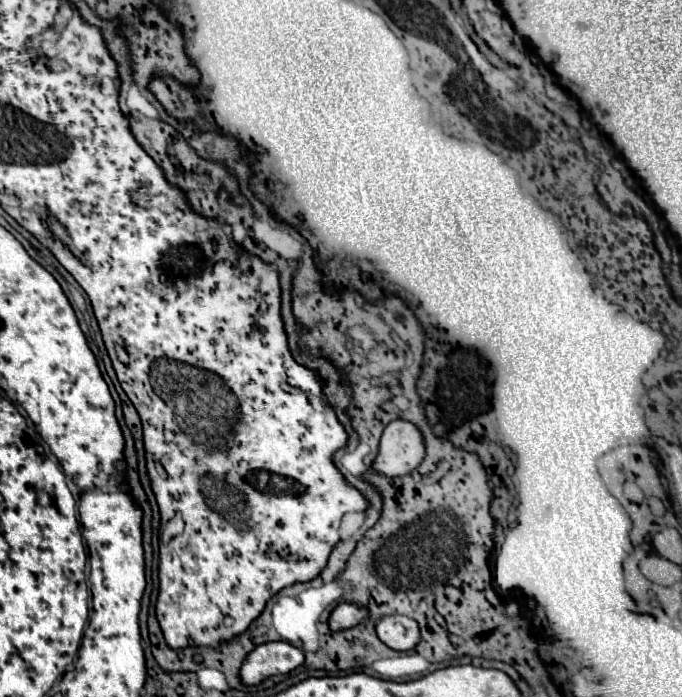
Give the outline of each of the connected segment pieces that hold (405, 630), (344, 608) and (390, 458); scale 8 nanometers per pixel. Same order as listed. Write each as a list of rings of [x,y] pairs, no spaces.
[[[392,614],[382,618],[376,624],[376,634],[388,648],[398,652],[412,650],[420,642],[418,626],[410,626],[410,620],[402,614]]]
[[[340,604],[330,616],[330,628],[344,630],[344,628],[356,626],[358,622],[364,622],[364,620],[366,620],[366,610],[358,608],[356,604]]]
[[[392,420],[382,434],[374,468],[386,476],[404,476],[412,472],[426,456],[420,428],[408,420]]]

